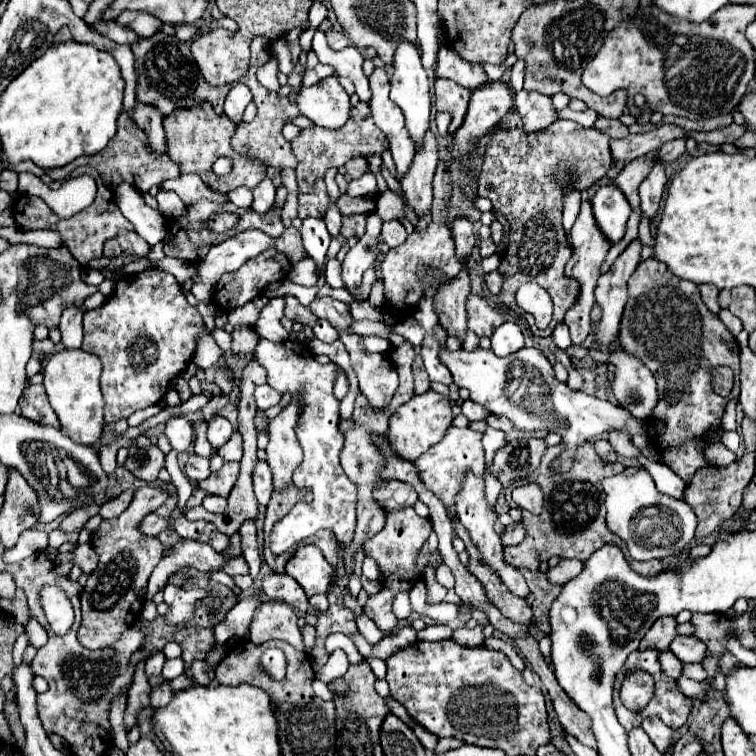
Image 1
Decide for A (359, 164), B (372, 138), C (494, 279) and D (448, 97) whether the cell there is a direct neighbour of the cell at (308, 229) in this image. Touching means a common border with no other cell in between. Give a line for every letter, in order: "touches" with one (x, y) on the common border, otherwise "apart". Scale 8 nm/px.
A: apart
B: touches (313, 217)
C: apart
D: apart

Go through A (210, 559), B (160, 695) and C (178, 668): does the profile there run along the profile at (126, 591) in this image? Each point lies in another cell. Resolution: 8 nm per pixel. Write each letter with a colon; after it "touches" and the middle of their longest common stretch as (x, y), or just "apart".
A: touches (150, 576)
B: apart
C: apart

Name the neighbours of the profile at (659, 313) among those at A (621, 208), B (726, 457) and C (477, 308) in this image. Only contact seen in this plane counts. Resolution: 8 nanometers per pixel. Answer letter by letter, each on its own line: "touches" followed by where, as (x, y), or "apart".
A: apart
B: touches (705, 455)
C: apart

